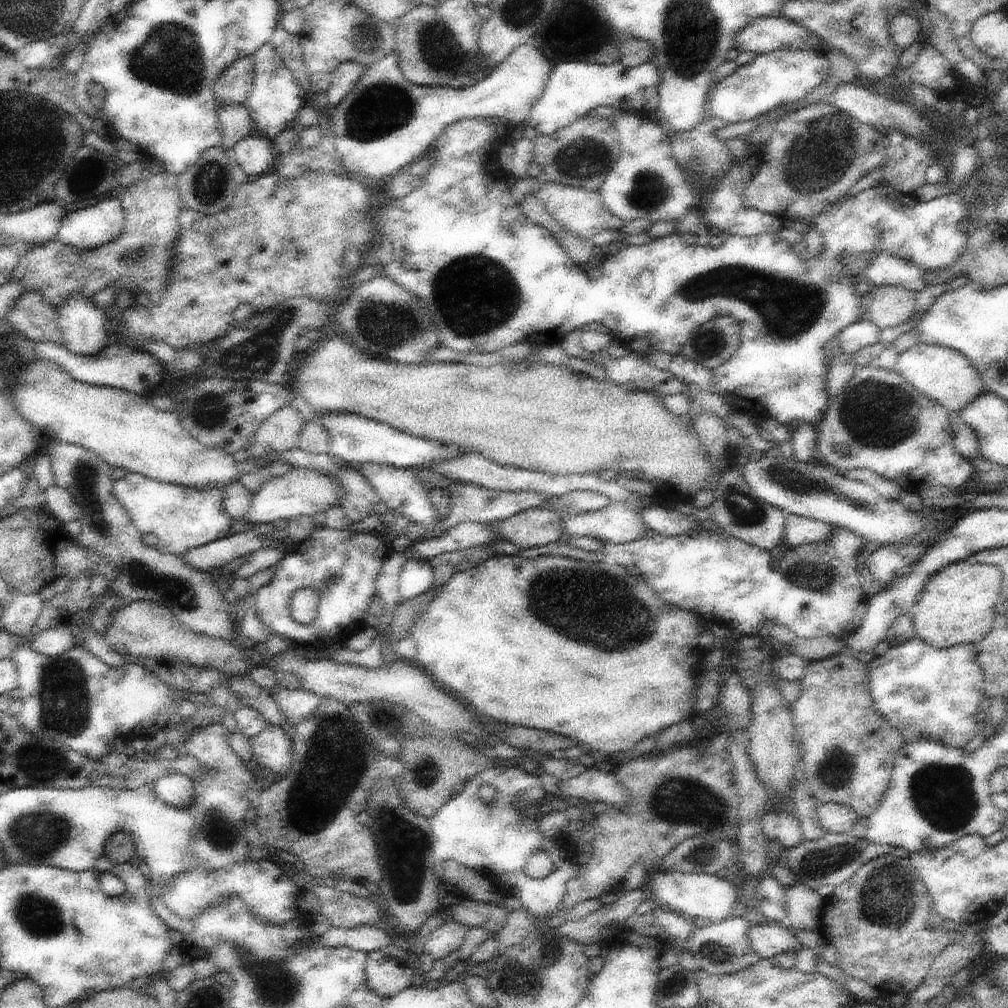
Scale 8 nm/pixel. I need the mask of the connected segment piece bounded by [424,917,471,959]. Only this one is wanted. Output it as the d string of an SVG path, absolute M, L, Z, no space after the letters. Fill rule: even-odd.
M452 917L430 933L424 950L434 959L443 959L446 955L461 950L470 929L471 926L462 924Z

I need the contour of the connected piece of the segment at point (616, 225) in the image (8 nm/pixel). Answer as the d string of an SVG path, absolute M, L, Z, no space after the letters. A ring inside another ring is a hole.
M542 178L536 196L544 203L548 212L550 212L559 223L562 223L566 229L584 238L590 238L598 234L598 232L609 228L620 230L624 223L621 218L618 218L618 216L612 213L603 203L599 191L563 185L562 183Z

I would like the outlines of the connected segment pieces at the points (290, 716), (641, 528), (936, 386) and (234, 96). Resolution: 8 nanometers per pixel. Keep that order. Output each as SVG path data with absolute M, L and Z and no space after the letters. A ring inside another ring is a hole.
M283 688L272 698L278 703L287 721L293 726L316 716L318 707L325 699L310 689Z
M611 503L602 510L561 516L566 533L594 537L603 544L631 543L644 536L648 529L641 512L626 503Z
M917 343L899 354L897 371L923 395L943 404L949 411L960 412L985 390L980 373L970 360L949 346Z
M244 57L225 68L214 83L213 91L220 105L244 105L250 96L255 79L252 58Z

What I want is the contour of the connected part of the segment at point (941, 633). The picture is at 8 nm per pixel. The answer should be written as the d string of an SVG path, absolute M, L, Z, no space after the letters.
M966 560L945 566L931 576L914 605L912 613L917 636L941 649L979 643L992 630L996 605L1002 599L1003 582L1003 572L998 565Z

